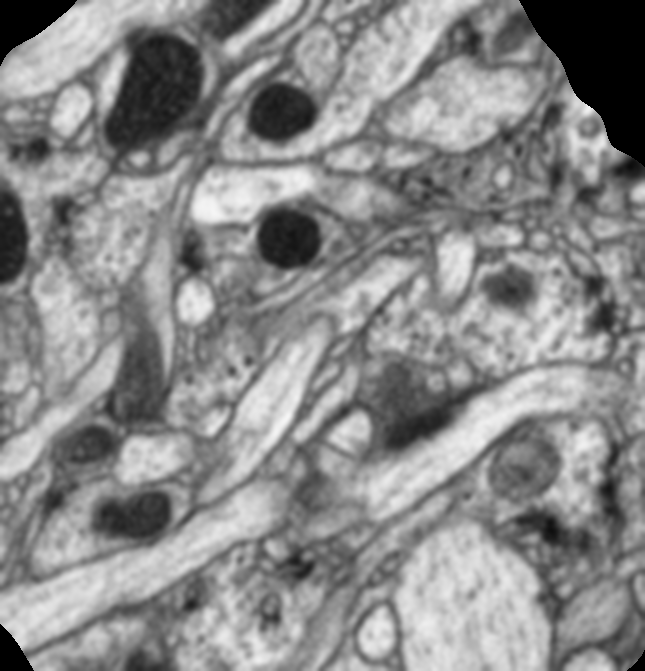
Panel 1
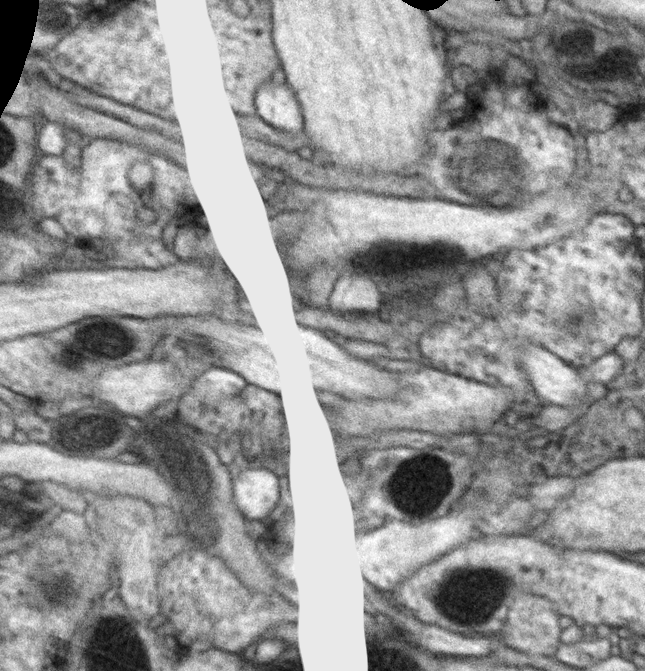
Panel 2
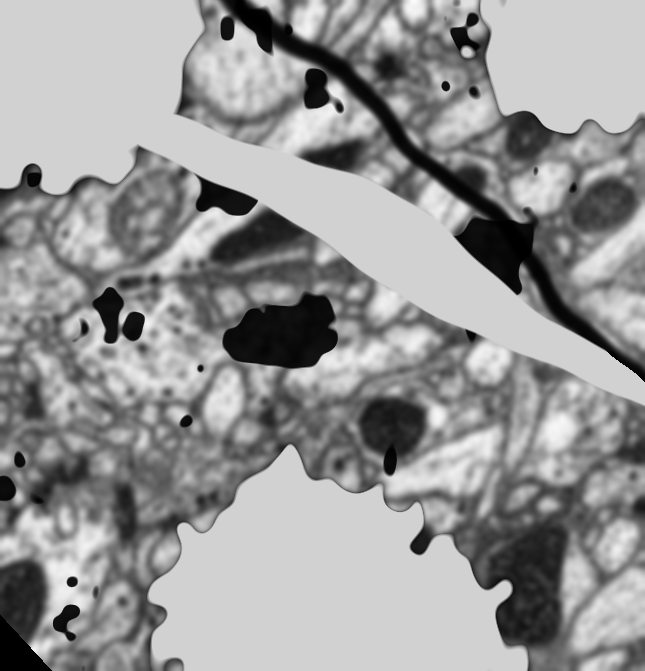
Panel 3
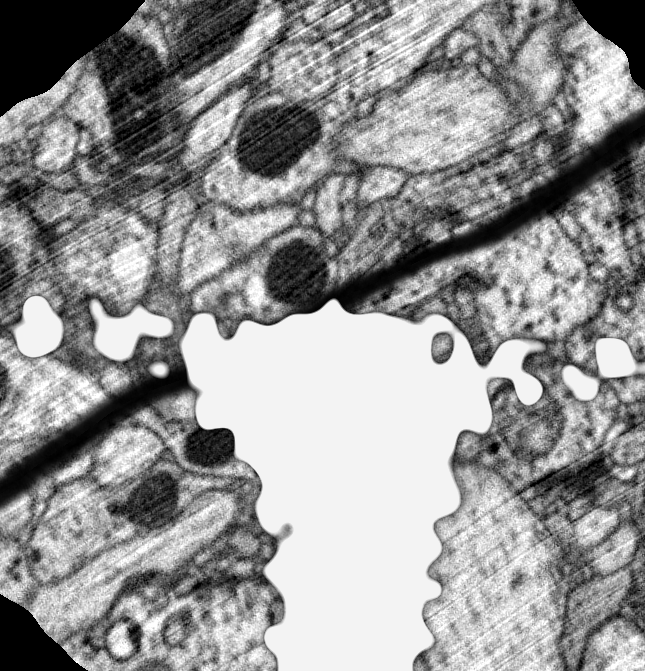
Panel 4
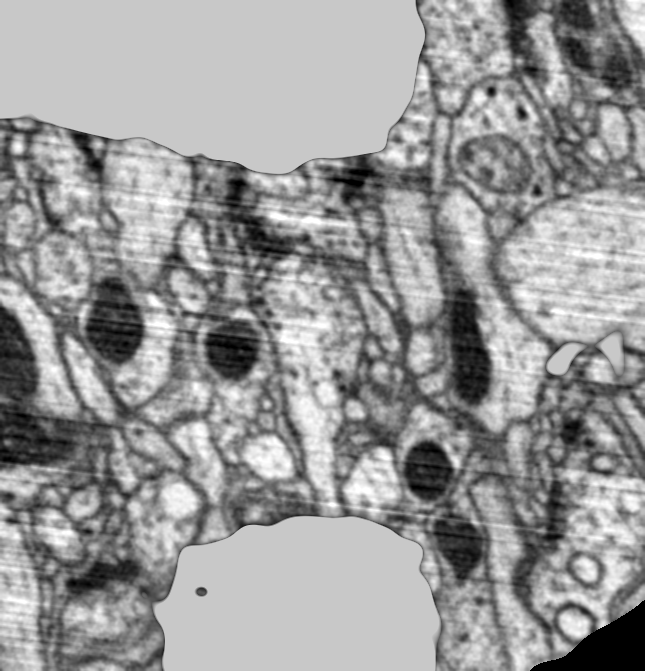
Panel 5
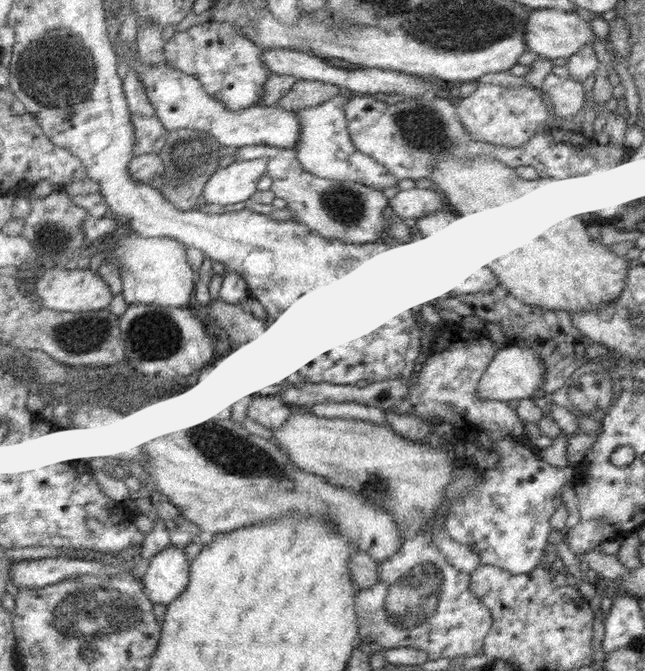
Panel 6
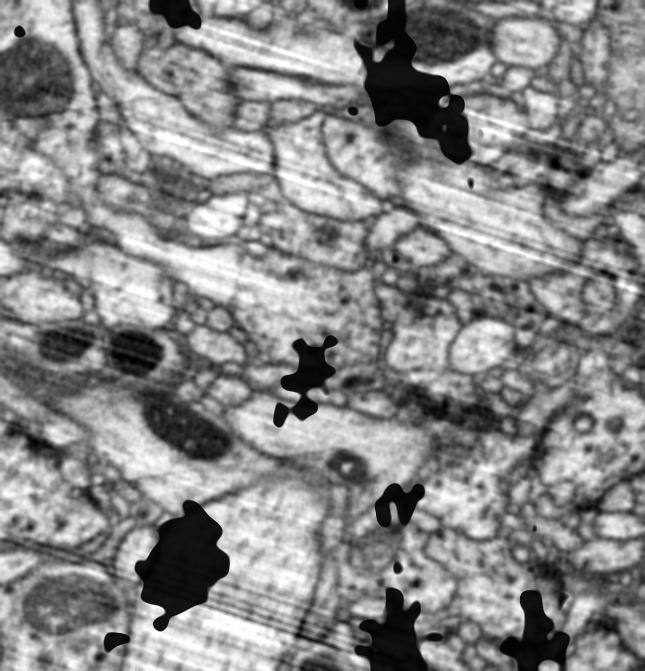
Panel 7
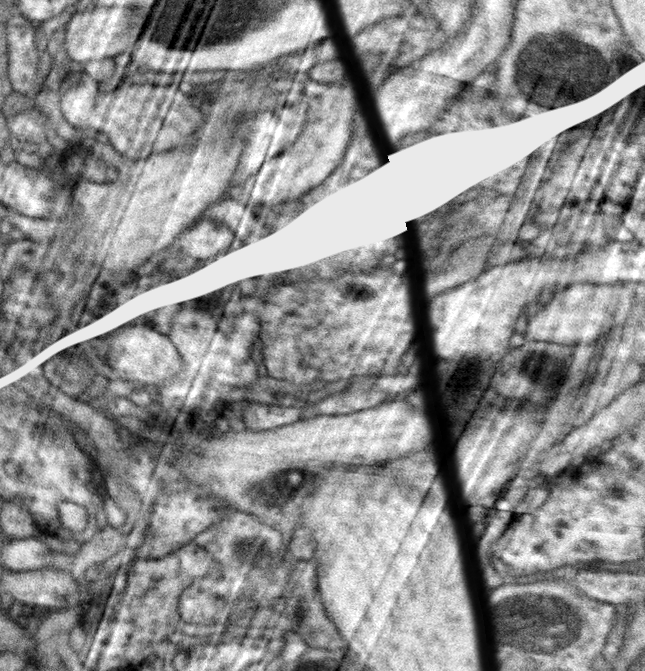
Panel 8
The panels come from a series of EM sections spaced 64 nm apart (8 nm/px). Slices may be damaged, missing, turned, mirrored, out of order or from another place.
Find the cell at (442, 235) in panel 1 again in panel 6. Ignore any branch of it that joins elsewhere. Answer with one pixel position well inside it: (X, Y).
(515, 372)

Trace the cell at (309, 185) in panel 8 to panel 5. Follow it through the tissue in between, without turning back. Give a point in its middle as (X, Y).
(187, 392)

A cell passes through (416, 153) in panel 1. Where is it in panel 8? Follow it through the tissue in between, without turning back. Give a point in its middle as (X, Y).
(204, 241)

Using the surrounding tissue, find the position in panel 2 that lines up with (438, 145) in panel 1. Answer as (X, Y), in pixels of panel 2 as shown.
(594, 482)

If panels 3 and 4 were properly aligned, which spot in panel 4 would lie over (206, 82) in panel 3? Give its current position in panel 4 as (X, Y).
(509, 511)

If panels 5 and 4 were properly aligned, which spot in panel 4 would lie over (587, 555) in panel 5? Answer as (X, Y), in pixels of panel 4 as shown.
(189, 627)

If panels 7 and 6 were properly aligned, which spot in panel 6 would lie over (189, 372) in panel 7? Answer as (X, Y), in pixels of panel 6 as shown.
(208, 353)

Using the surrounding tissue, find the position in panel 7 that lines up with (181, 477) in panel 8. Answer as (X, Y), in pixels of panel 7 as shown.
(454, 461)

